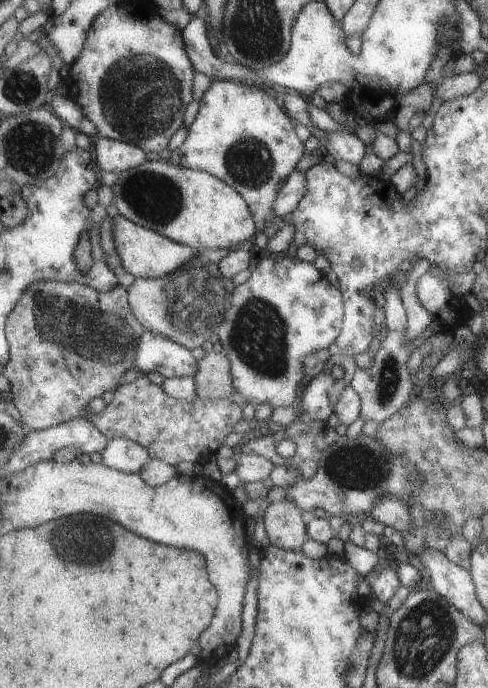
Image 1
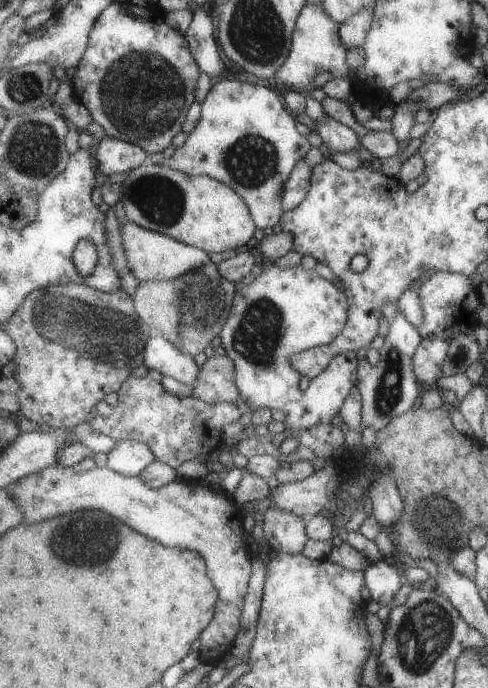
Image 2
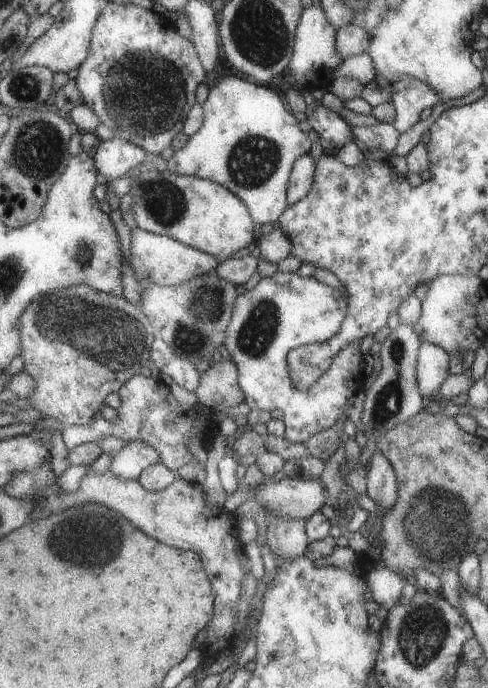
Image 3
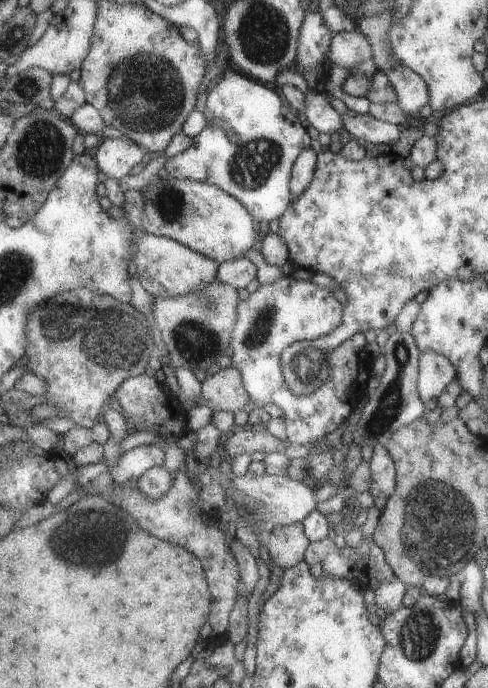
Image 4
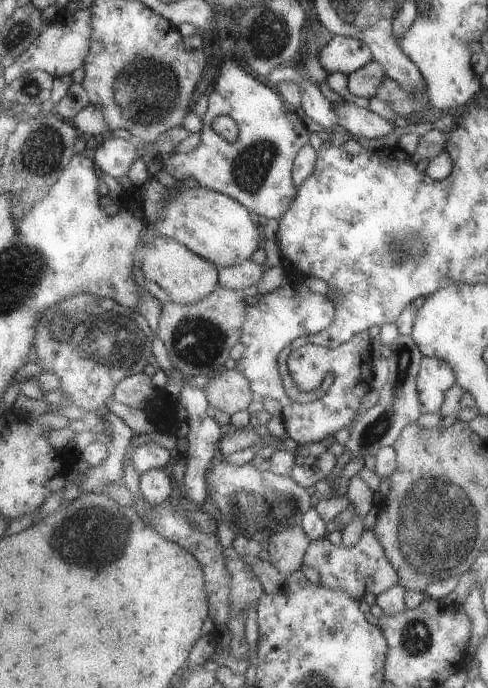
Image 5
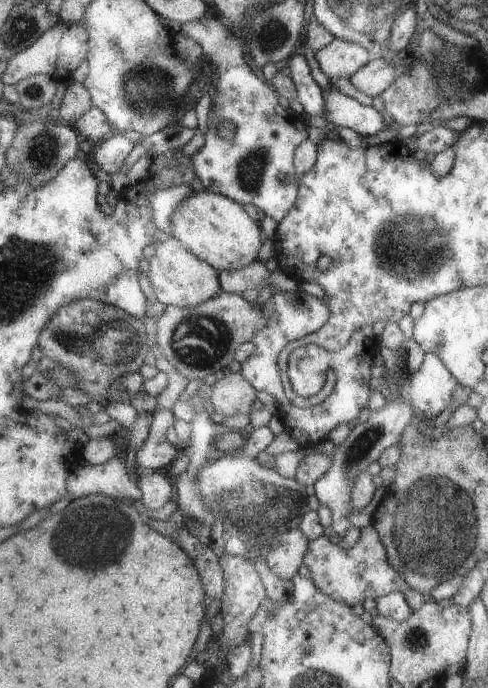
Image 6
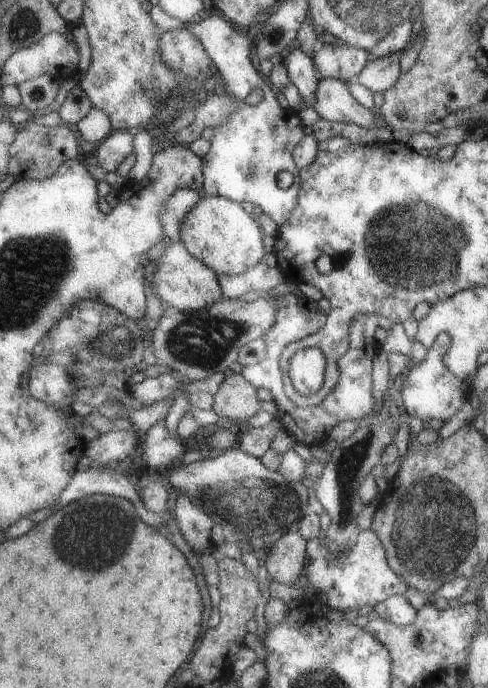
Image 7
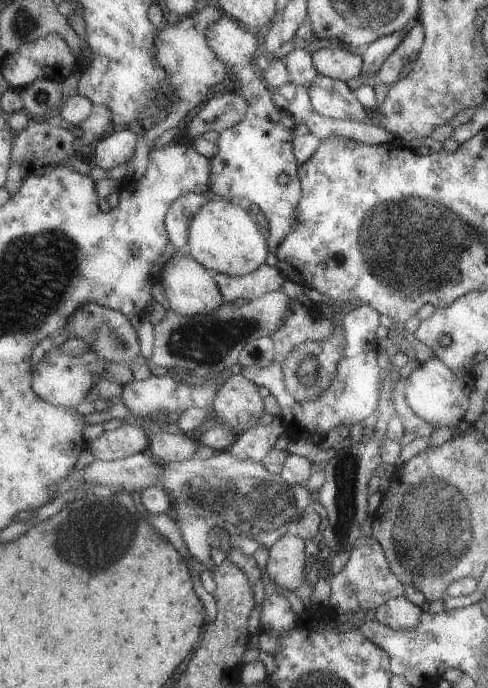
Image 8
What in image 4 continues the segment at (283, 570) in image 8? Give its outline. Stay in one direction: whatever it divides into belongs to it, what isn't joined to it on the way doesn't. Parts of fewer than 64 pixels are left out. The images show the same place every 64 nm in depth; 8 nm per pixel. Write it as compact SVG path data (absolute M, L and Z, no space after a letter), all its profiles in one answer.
M295 522L291 526L277 526L265 538L265 546L269 548L271 560L283 570L289 570L305 560L313 542L305 534L305 522Z

